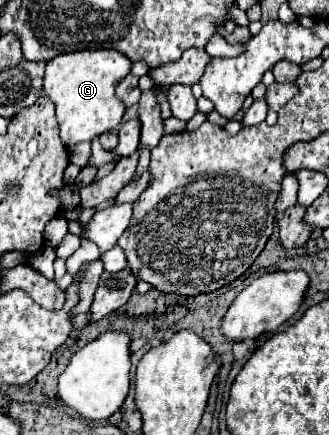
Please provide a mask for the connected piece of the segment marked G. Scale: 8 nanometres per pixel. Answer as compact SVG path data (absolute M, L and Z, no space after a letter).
M104 49L104 53L66 53L46 63L44 93L56 107L60 139L68 149L120 125L126 107L114 97L114 89L128 75L130 65L122 53L112 53L112 49Z

